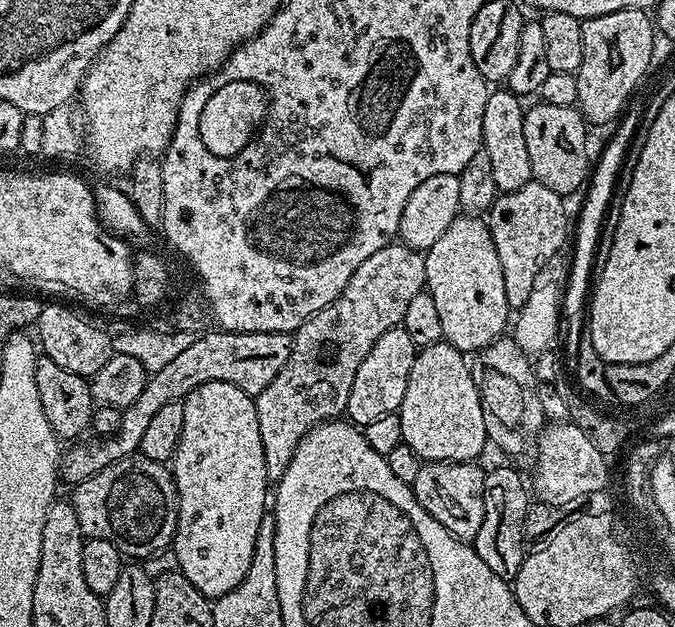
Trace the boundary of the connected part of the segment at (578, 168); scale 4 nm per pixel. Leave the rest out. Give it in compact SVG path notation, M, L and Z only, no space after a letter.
M536 102L533 108L529 107L524 114L524 129L526 130L526 150L530 153L530 170L532 171L532 178L542 186L550 186L550 190L554 190L559 196L565 198L571 197L571 192L576 192L585 187L586 181L590 176L590 160L588 164L588 131L589 125L586 123L583 116L580 114L579 107L576 106L554 106L553 104L546 104L543 102Z

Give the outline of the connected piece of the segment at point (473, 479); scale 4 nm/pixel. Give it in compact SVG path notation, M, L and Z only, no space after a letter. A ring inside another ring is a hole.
M459 460L424 462L421 463L418 470L418 478L414 478L414 482L411 485L412 492L426 510L426 514L438 518L438 522L442 522L442 526L446 526L446 530L453 532L459 540L467 540L469 542L475 541L484 517L484 477L486 472L485 469L480 469L478 465L479 463L476 462L461 462Z

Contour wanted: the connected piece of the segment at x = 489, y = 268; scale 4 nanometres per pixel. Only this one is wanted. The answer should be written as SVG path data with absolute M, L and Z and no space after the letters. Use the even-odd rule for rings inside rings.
M465 214L457 216L454 222L450 222L450 226L446 226L446 234L442 234L442 238L438 238L438 242L434 242L434 246L430 246L424 253L424 261L426 262L424 279L426 290L430 298L434 298L442 321L442 334L448 343L454 345L459 352L475 354L490 342L499 340L505 335L510 324L506 282L502 282L502 266L498 262L498 250L494 250L494 238L483 219Z

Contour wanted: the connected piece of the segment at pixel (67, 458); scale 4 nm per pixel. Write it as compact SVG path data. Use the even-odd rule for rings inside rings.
M215 331L208 332L205 336L197 335L190 346L182 350L182 354L176 355L168 365L162 366L162 370L154 373L144 385L142 394L138 394L138 398L134 398L134 402L123 409L122 422L113 436L93 435L92 440L84 438L73 443L69 447L72 449L63 453L58 471L59 479L63 483L65 480L68 486L75 486L98 474L98 470L106 470L106 466L127 456L137 455L150 418L154 418L154 414L158 414L162 406L175 400L183 401L184 397L206 382L230 382L238 386L238 390L255 398L262 394L262 390L266 390L266 386L270 386L270 382L274 382L274 378L278 378L278 370L282 370L282 366L286 366L290 358L292 336L289 333Z

